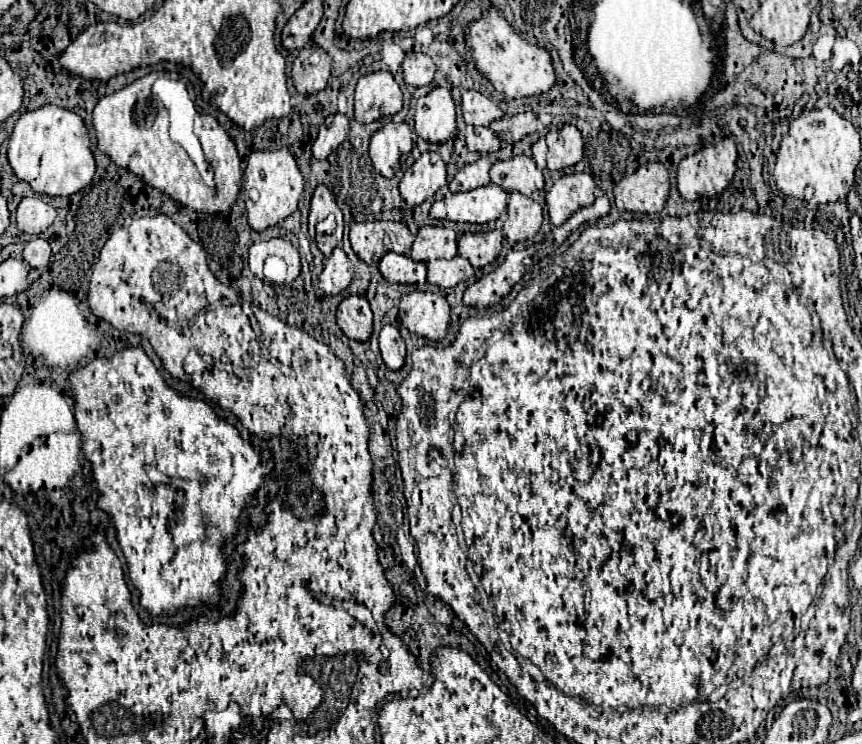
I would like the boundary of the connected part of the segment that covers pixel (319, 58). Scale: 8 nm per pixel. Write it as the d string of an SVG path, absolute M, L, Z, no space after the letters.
M308 45L298 51L292 67L292 81L298 93L312 95L326 89L330 77L332 59L328 53L316 45Z

